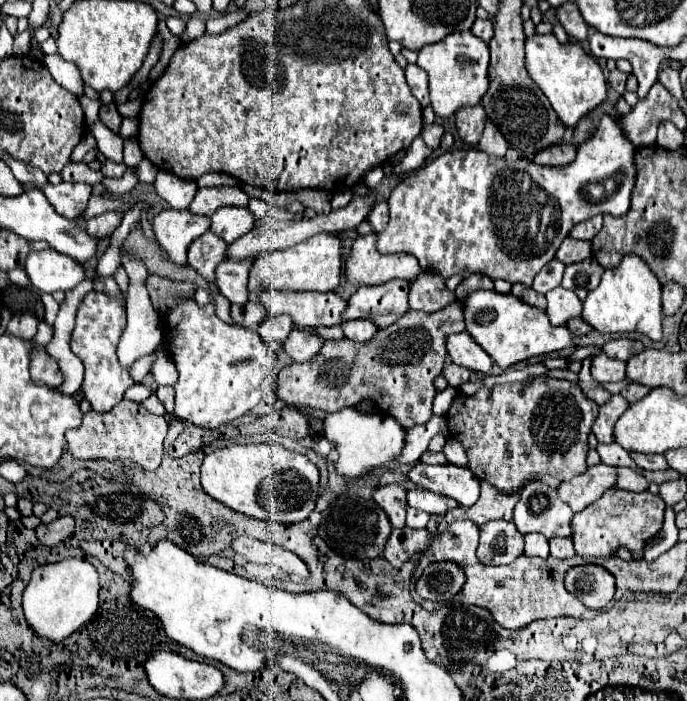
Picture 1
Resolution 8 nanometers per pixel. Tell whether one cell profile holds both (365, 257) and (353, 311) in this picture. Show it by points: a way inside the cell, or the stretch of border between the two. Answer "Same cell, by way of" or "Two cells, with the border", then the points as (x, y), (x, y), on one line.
Two cells, with the border (359, 286), (381, 285), (382, 283), (386, 283), (386, 281), (391, 280), (404, 280), (410, 282)

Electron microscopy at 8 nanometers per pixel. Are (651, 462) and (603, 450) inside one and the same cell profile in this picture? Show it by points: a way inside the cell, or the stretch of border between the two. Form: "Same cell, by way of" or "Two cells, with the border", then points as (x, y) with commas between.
Two cells, with the border (630, 452), (630, 455), (632, 459), (636, 462), (636, 465), (638, 465), (638, 467), (641, 467), (643, 471)

